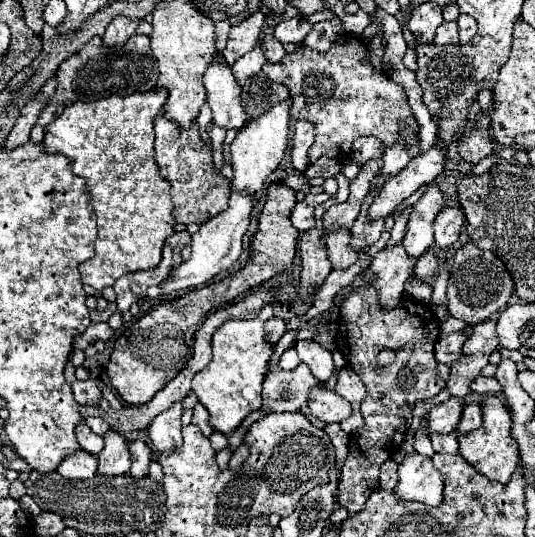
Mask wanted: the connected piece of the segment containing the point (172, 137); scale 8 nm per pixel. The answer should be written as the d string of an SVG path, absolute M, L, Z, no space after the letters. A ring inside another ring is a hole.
M158 113L154 121L154 131L156 131L156 141L154 141L156 163L160 167L160 175L168 179L172 185L172 201L174 201L172 217L176 219L176 223L202 225L212 215L226 209L230 183L220 173L214 173L212 149L210 145L202 143L198 123L194 123L190 129L182 129L180 125L174 125L174 121L166 119L164 113Z

